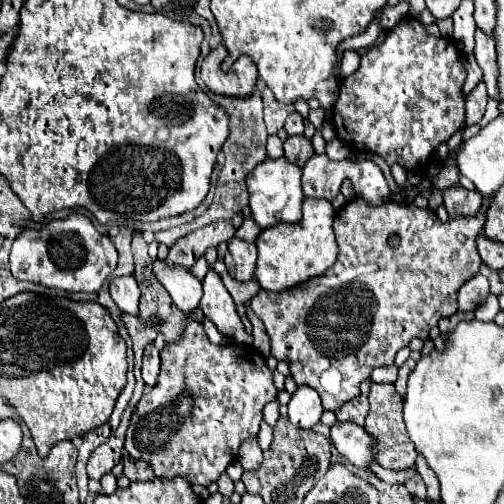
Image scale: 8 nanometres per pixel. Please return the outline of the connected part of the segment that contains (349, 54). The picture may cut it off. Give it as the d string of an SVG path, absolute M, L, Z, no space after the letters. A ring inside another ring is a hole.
M352 49L346 51L342 55L342 61L340 61L340 79L350 77L358 69L358 65L360 65L360 55L356 51L352 51Z

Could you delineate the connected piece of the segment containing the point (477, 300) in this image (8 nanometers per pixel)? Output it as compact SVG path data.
M474 275L458 291L458 311L476 311L490 295L490 283L484 275Z

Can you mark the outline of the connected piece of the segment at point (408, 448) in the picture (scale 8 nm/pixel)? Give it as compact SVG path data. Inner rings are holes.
M372 383L370 389L370 413L366 417L364 429L372 433L378 441L378 463L386 469L408 469L416 461L416 451L412 441L408 439L404 421L402 421L402 397L394 391L394 385L386 383Z

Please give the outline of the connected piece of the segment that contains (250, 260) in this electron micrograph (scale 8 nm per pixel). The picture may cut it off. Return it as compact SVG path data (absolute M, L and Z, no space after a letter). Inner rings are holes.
M234 237L232 241L228 241L224 263L230 277L234 277L236 281L250 281L256 269L256 245Z

